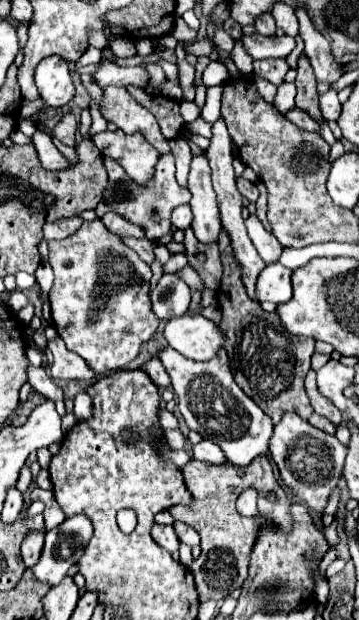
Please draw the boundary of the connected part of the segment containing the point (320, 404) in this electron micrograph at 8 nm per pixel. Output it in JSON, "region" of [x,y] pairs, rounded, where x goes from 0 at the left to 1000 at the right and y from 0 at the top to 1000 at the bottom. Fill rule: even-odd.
{"region":[[[866,595],[866,598],[855,602],[855,608],[850,608],[850,627],[855,627],[855,637],[861,637],[861,644],[866,644],[866,653],[872,653],[877,666],[911,673],[928,685],[944,685],[944,682],[955,679],[955,669],[944,666],[944,660],[939,660],[911,640],[900,640],[900,637],[889,634],[883,618],[877,618],[877,598],[872,598],[872,595]]]}

